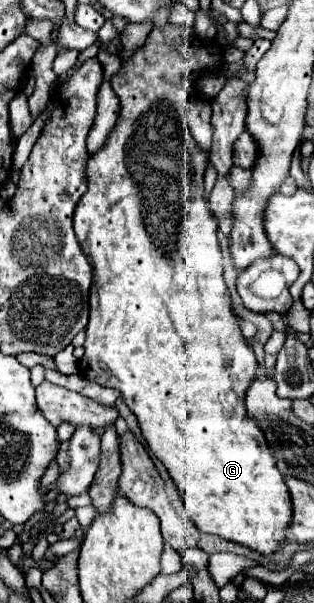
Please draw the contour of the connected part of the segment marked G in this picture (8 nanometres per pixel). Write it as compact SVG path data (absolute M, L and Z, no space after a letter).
M167 25L157 29L157 33L149 33L147 43L137 49L137 53L123 63L121 71L111 79L111 87L117 93L121 101L121 113L115 129L111 131L107 139L107 147L99 149L95 155L91 155L87 163L87 181L89 181L89 191L83 195L83 199L77 203L75 209L75 219L73 219L73 229L77 235L77 241L85 253L85 257L91 261L93 267L93 283L89 292L89 321L85 331L85 355L79 359L79 371L97 381L103 387L115 387L121 391L123 401L127 407L135 413L141 433L153 451L153 455L167 467L171 479L175 481L187 513L195 527L203 533L211 533L217 537L223 537L227 541L239 543L243 547L249 547L265 557L273 557L283 545L285 545L285 531L291 527L293 521L293 505L291 505L291 495L285 485L283 475L279 473L275 465L275 457L269 449L269 443L263 435L263 429L249 419L247 409L245 409L245 395L251 383L257 377L257 359L245 337L241 335L237 327L237 317L231 311L231 299L229 291L223 281L223 267L221 267L221 251L217 243L217 227L215 227L215 217L211 215L209 203L203 199L203 173L207 167L207 157L195 147L191 131L185 123L183 109L185 101L193 93L193 77L205 71L213 71L215 65L221 59L223 47L217 41L193 41L193 37L187 37L183 29L175 25Z

